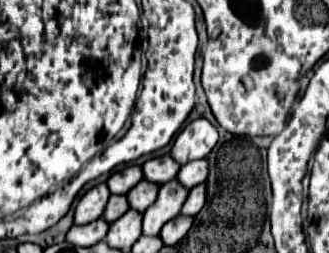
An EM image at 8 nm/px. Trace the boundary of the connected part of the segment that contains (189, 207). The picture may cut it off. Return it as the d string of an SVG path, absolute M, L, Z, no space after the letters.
M199 184L195 188L189 190L189 196L181 208L181 214L183 216L195 216L205 204L205 184Z

